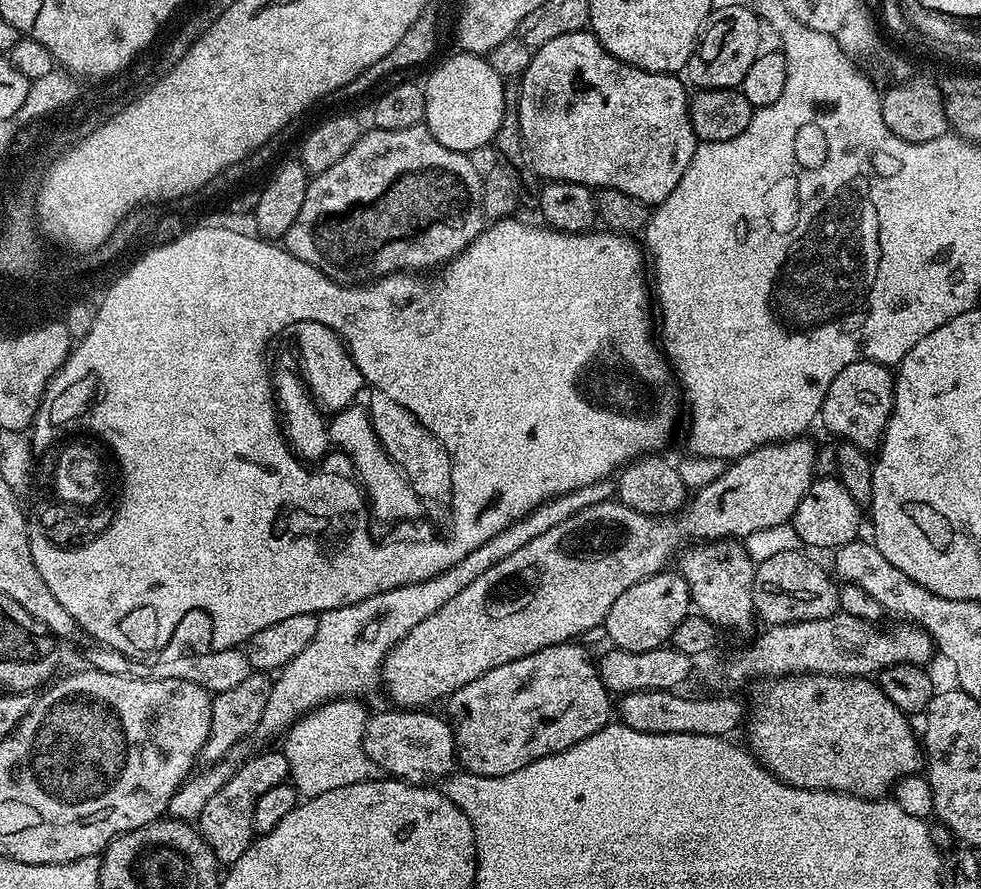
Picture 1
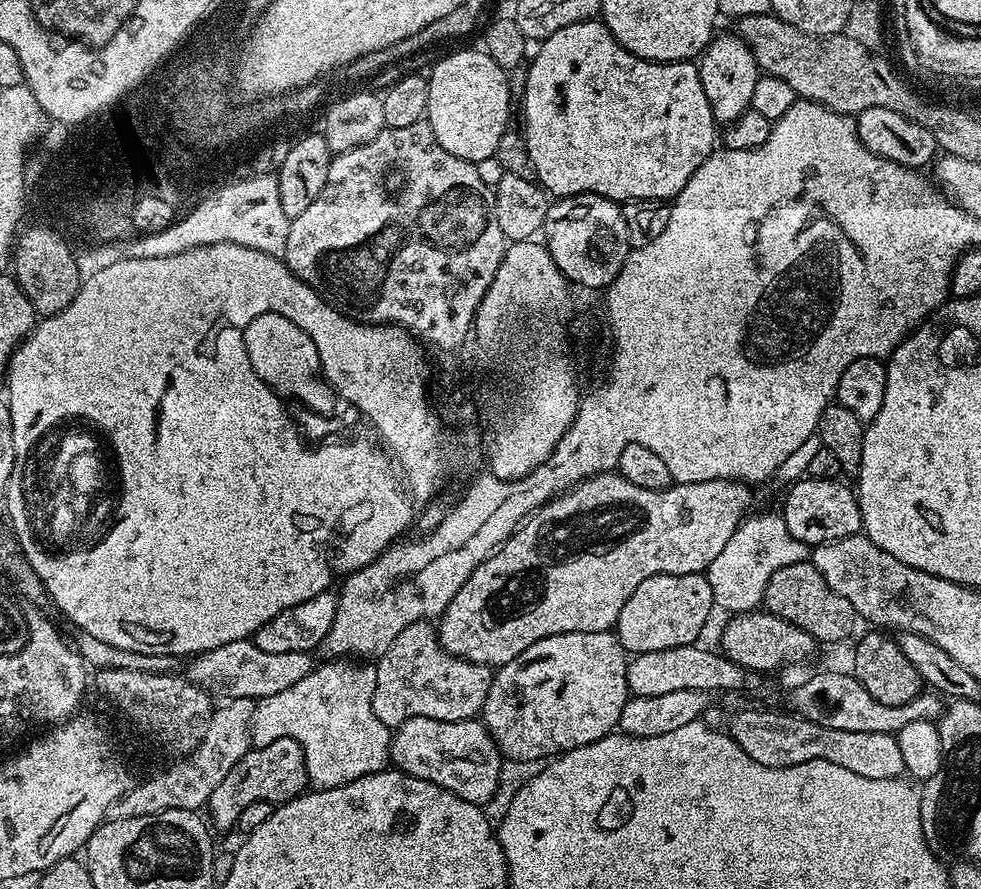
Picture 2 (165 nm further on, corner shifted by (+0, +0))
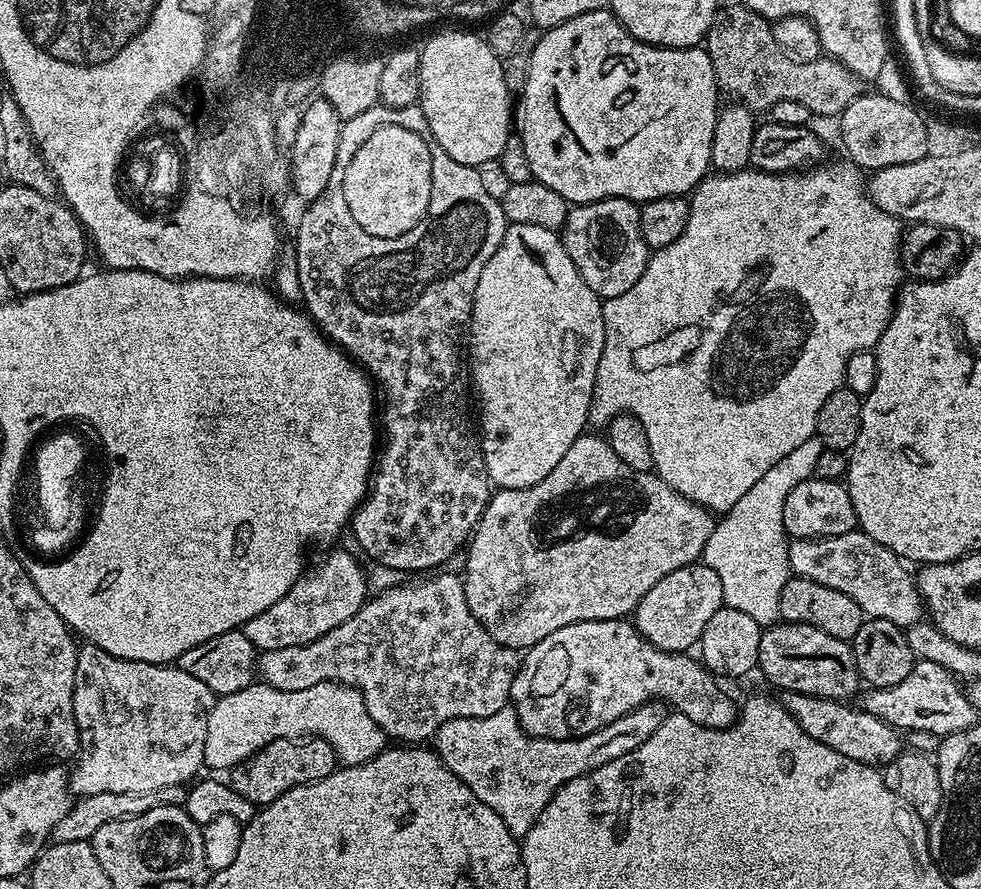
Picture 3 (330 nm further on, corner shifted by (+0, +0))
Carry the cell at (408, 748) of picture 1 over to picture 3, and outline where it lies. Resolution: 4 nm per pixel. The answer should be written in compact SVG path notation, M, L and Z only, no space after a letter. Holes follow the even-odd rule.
M659 699L647 700L590 734L575 740L551 740L524 731L516 721L516 713L506 706L486 718L446 722L434 735L434 751L479 800L506 822L512 836L523 838L562 785L598 766L606 766L614 758L622 758L622 754L630 754L630 750L638 750L642 742L650 739L664 725L663 707Z

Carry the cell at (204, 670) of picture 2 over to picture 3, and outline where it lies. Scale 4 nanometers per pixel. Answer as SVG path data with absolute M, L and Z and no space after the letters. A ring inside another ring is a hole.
M443 572L417 579L420 580L417 584L404 582L397 587L383 589L351 618L342 622L342 626L334 626L334 630L322 634L322 638L314 638L314 642L306 642L306 646L286 646L286 650L260 652L259 679L279 692L307 690L327 680L349 684L359 690L368 705L378 709L380 729L385 737L392 739L393 736L396 742L424 742L446 722L458 718L486 718L502 710L509 703L521 657L517 649L503 648L494 642L494 638L490 638L490 634L470 614L465 602L463 579Z

